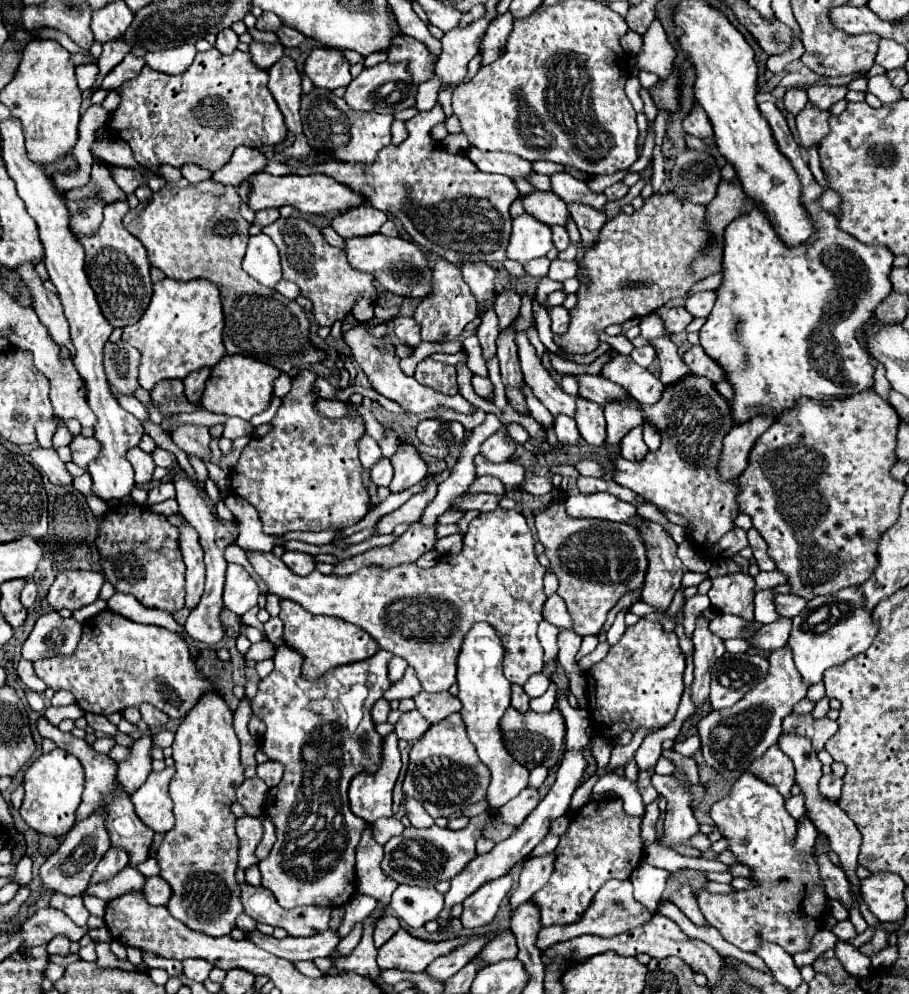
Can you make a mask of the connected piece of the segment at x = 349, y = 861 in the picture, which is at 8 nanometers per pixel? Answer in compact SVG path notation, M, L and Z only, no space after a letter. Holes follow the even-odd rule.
M284 645L284 647L278 647L278 653L276 653L276 657L274 657L274 665L276 665L276 667L274 667L274 671L272 671L272 673L270 673L268 677L264 677L264 679L262 679L260 683L258 683L258 693L256 693L254 701L252 701L252 711L254 711L254 713L258 713L258 717L260 717L260 719L264 719L264 721L266 721L266 725L268 725L268 729L266 729L266 735L262 737L262 745L260 745L260 749L262 749L262 751L264 751L264 753L266 753L266 755L268 755L268 757L272 759L272 761L280 761L280 763L282 763L282 765L286 767L286 771L284 771L284 777L282 777L282 781L280 781L280 783L278 783L276 787L272 787L272 789L270 789L270 793L268 793L268 801L266 801L266 813L268 813L268 815L272 817L272 821L274 821L274 825L276 825L276 837L278 837L278 839L276 839L276 843L274 843L274 847L272 847L270 855L268 855L268 857L266 857L264 861L260 861L260 865L258 865L258 867L260 867L260 873L262 873L262 885L264 885L266 889L270 889L270 891L274 893L276 901L278 901L278 903L280 903L282 907L298 907L298 905L322 905L322 907L342 907L342 905L346 905L346 903L348 903L348 901L350 901L350 899L352 899L354 895L356 895L356 873L354 873L354 865L356 865L356 847L358 847L358 841L360 841L360 837L362 837L362 833L364 833L364 829L366 829L366 821L364 821L364 819L358 819L358 817L356 817L356 815L354 815L354 813L350 811L350 805L348 805L348 785L350 785L352 777L356 777L356 773L376 773L376 771L378 771L378 767L380 767L380 761L382 761L382 737L380 737L380 735L376 733L376 725L374 725L374 721L372 721L372 717L370 717L370 711L366 711L366 709L364 709L364 703L366 703L366 699L368 699L368 697L370 697L370 701L374 701L374 699L380 699L380 697L384 695L384 691L386 691L386 689L388 689L388 687L392 685L392 683L388 681L388 667L386 667L390 659L392 659L392 653L388 653L388 651L384 651L384 649L378 649L378 653L376 653L376 655L372 655L370 659L366 659L366 661L358 661L356 665L343 665L336 667L336 669L330 669L328 673L324 673L324 677L317 681L314 681L314 683L310 683L308 679L304 679L304 677L302 677L302 655L300 653L296 653L294 649L288 649L288 647ZM354 685L364 685L364 687L366 687L366 691L368 691L368 695L366 695L366 699L362 701L362 709L360 709L360 711L362 711L362 719L360 719L360 723L358 723L358 725L354 725L354 727L350 727L350 725L348 725L348 713L346 713L346 707L344 707L344 703L340 701L340 695L348 693L348 691L350 691L350 689L352 689Z

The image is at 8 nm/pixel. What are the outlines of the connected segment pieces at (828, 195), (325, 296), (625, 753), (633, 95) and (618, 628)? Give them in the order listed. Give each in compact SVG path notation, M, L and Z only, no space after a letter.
M826 189L826 191L822 193L822 197L820 197L820 205L822 205L826 211L830 211L830 213L838 213L840 195L836 195L836 193L832 193L830 189Z
M278 217L262 231L270 235L280 249L284 279L294 281L302 289L302 295L312 299L314 319L318 325L330 327L334 321L342 321L344 315L352 311L354 303L362 297L376 299L376 289L372 283L374 277L364 271L352 269L348 265L348 259L344 257L344 251L328 245L314 223L300 217Z
M638 729L628 745L624 745L624 747L622 747L622 745L616 745L616 747L614 747L614 753L612 753L612 757L610 757L610 765L608 765L608 769L612 771L612 769L618 767L618 765L624 767L626 761L634 757L634 753L636 753L636 749L640 747L640 743L644 741L644 737L650 735L650 733L652 733L650 729Z
M630 76L625 83L625 93L637 113L643 112L643 101L640 96L641 85L638 77Z
M620 611L618 615L616 615L616 621L614 621L614 625L608 629L608 633L606 633L606 641L608 641L608 645L616 645L618 641L620 641L620 637L624 635L624 629L626 629L626 625L624 625L624 617L626 617L626 611Z

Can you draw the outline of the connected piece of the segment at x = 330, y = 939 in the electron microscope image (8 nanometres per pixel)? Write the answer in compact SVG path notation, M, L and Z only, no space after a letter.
M328 929L312 937L286 937L286 939L276 939L262 935L260 931L254 931L250 933L248 939L252 939L258 947L266 949L268 953L288 959L292 963L312 961L316 957L330 957L330 953L340 943L340 935L334 929Z

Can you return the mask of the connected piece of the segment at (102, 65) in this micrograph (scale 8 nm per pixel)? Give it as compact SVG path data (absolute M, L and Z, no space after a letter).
M110 41L110 43L104 43L104 51L102 51L102 57L96 61L98 63L98 69L100 69L100 75L92 87L92 91L96 91L96 87L100 87L102 79L108 75L110 69L114 69L126 53L130 53L130 45L124 43L124 41Z

